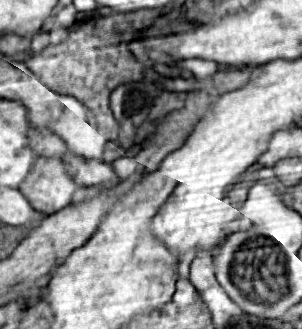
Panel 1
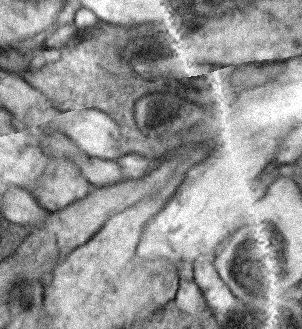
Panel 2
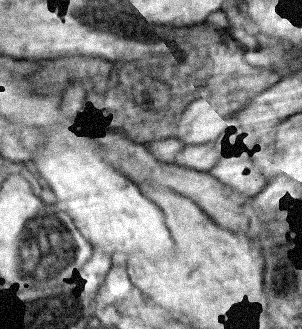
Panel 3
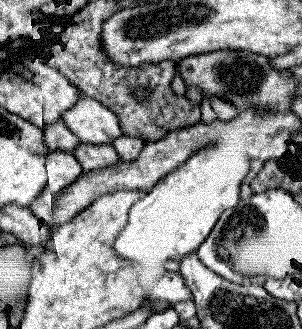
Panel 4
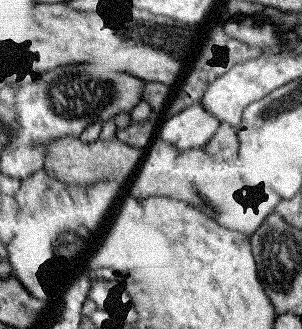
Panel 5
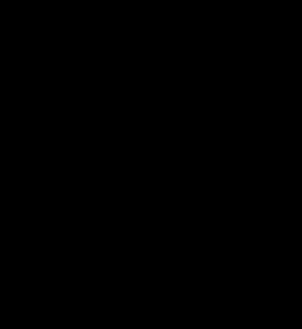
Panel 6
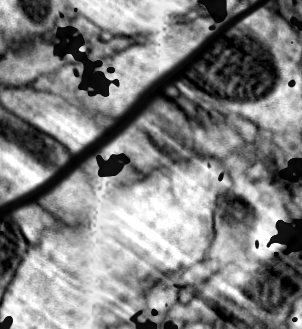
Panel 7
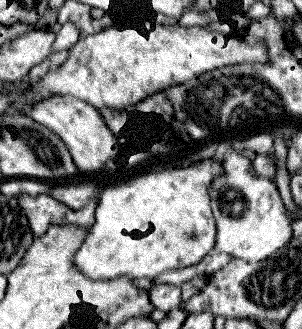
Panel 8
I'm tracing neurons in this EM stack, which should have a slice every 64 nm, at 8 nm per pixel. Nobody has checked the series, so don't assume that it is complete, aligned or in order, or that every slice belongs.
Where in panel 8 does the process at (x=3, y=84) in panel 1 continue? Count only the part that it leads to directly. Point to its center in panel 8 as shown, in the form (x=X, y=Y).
(x=90, y=143)

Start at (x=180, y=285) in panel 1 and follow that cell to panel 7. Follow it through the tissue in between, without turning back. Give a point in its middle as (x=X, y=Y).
(x=161, y=298)

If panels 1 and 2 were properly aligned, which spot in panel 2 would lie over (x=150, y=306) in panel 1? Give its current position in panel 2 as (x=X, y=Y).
(x=154, y=303)

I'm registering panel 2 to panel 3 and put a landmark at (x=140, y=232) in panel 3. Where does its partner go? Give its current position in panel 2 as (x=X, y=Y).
(x=165, y=247)

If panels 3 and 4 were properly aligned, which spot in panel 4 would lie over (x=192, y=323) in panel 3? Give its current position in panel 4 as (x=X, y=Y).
(x=98, y=321)

